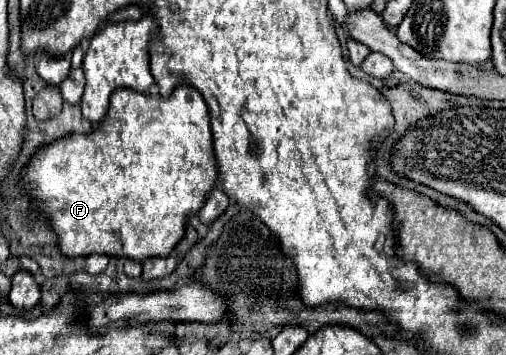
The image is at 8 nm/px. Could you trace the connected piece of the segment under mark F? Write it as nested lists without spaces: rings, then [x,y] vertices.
[[[178,86],[168,98],[152,98],[132,88],[118,88],[112,92],[104,120],[90,134],[72,132],[38,146],[22,172],[22,190],[32,208],[46,216],[58,238],[60,254],[64,258],[106,254],[130,260],[168,256],[182,240],[188,216],[204,206],[206,194],[218,178],[208,116],[204,98],[188,86]]]

